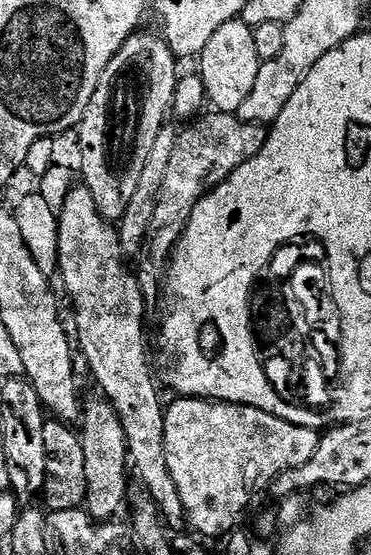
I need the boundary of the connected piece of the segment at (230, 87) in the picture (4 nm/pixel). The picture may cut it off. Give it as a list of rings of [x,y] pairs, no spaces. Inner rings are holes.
[[[242,18],[229,21],[209,37],[209,45],[205,45],[202,55],[198,56],[197,74],[205,85],[207,103],[219,113],[238,113],[241,105],[245,105],[245,97],[253,93],[253,84],[257,81],[259,58],[255,44],[253,28],[243,22]]]

